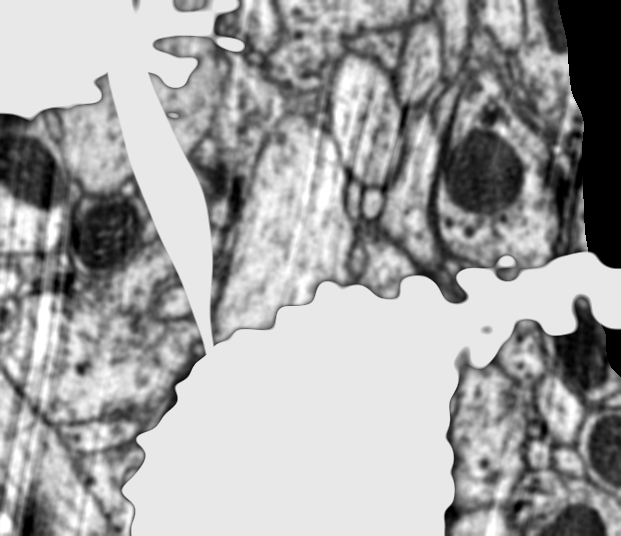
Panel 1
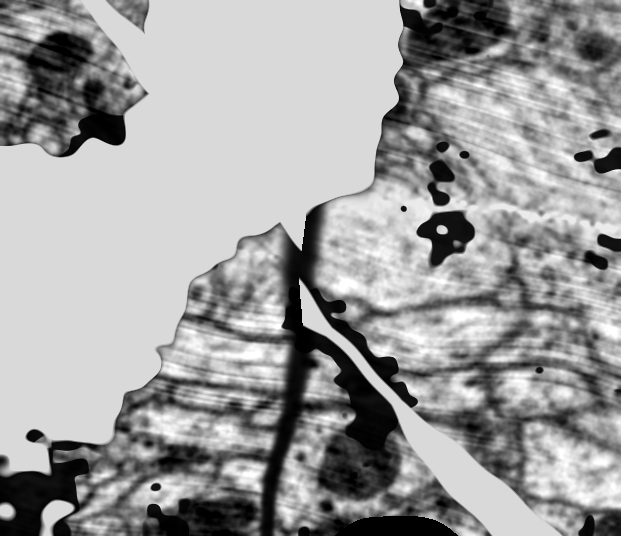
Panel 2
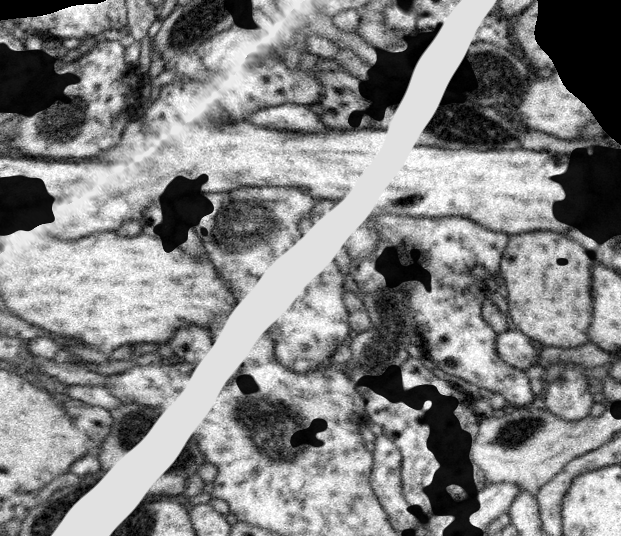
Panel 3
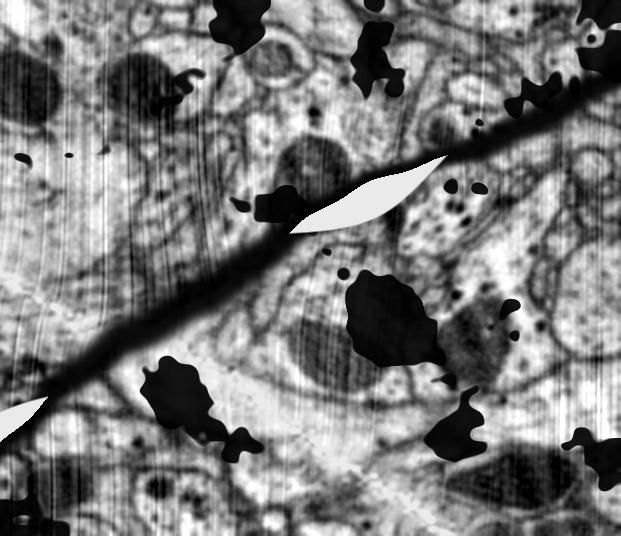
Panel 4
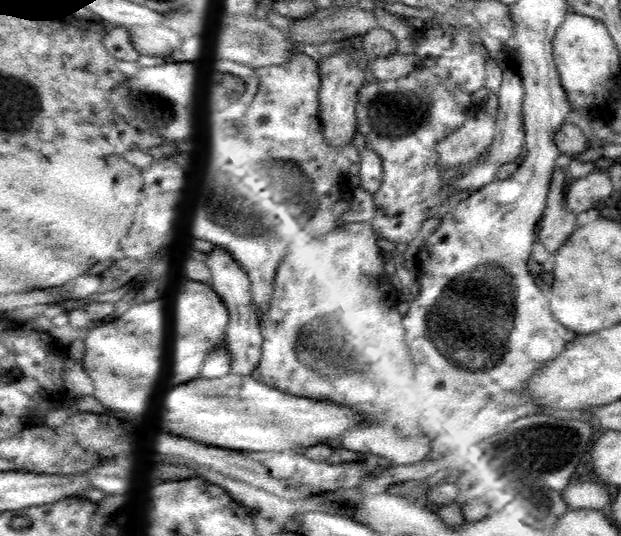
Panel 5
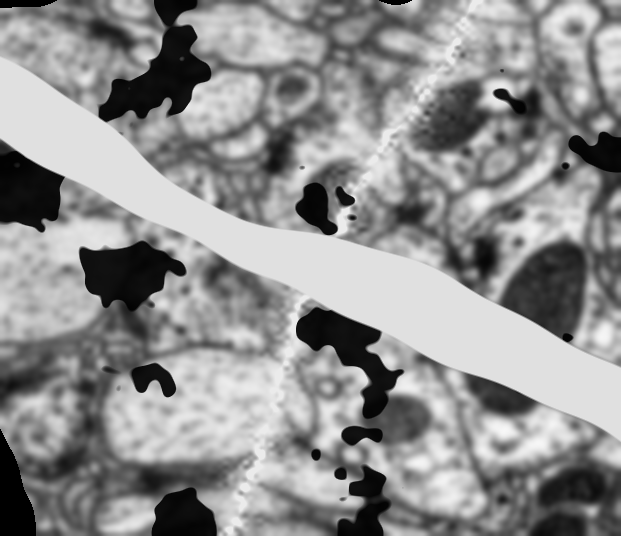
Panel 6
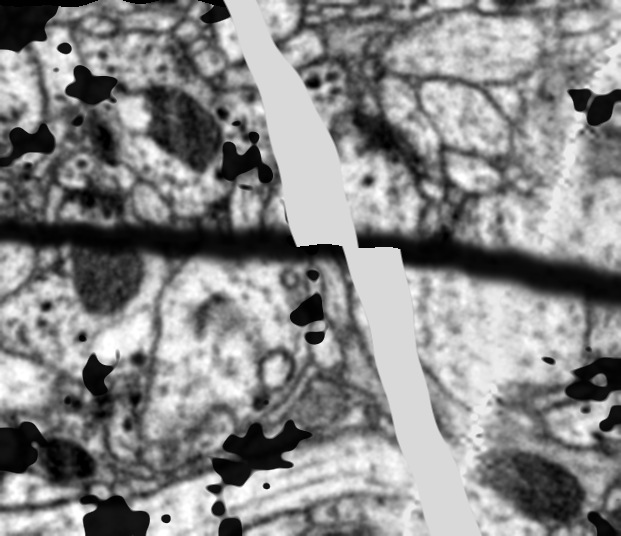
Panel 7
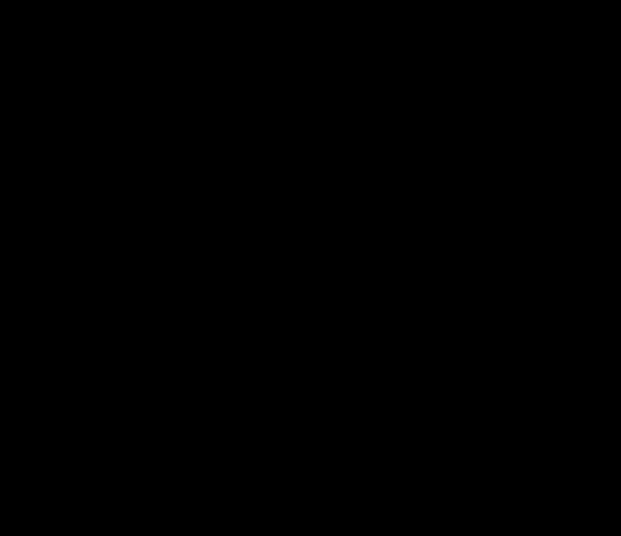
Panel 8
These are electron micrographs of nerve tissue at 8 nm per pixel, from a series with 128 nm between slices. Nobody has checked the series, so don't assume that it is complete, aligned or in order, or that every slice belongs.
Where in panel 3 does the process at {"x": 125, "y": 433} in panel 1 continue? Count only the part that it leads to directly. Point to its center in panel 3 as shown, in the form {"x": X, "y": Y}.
{"x": 386, "y": 479}

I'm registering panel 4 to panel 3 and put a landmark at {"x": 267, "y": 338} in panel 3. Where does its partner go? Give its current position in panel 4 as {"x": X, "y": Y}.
{"x": 310, "y": 272}

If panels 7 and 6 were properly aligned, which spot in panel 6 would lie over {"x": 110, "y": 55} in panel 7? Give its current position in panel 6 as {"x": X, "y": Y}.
{"x": 514, "y": 39}

